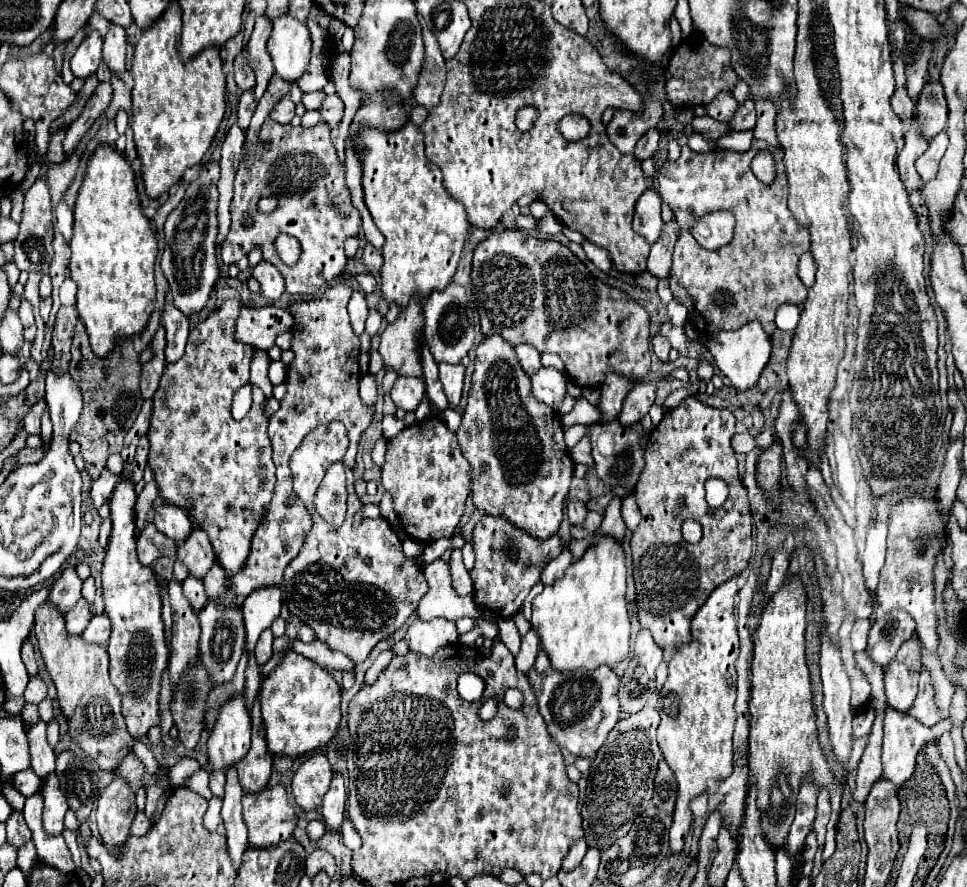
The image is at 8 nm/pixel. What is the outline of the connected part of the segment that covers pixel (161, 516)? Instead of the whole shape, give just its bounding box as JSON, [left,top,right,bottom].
[155,503,193,543]

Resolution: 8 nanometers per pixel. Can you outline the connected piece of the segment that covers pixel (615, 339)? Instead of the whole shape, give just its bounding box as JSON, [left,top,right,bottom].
[473,229,651,387]

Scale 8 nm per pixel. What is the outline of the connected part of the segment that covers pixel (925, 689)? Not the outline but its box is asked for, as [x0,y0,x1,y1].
[911,671,942,727]

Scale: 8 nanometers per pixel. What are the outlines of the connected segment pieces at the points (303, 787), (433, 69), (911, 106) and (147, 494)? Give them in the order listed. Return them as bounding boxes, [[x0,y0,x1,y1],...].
[[291,753,333,811],[413,13,445,109],[891,87,915,121],[135,483,159,530]]

